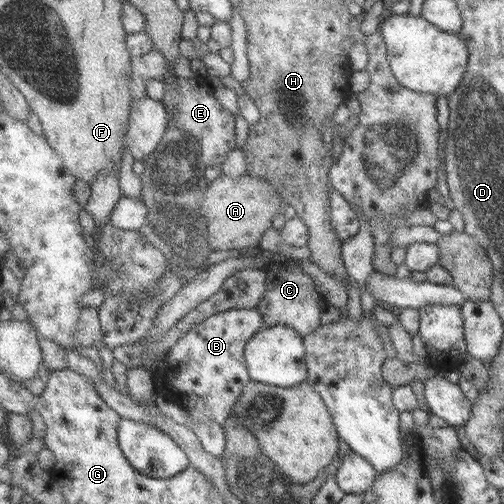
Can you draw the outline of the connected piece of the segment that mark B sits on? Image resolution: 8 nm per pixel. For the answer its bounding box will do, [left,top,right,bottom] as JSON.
[164,307,264,425]

